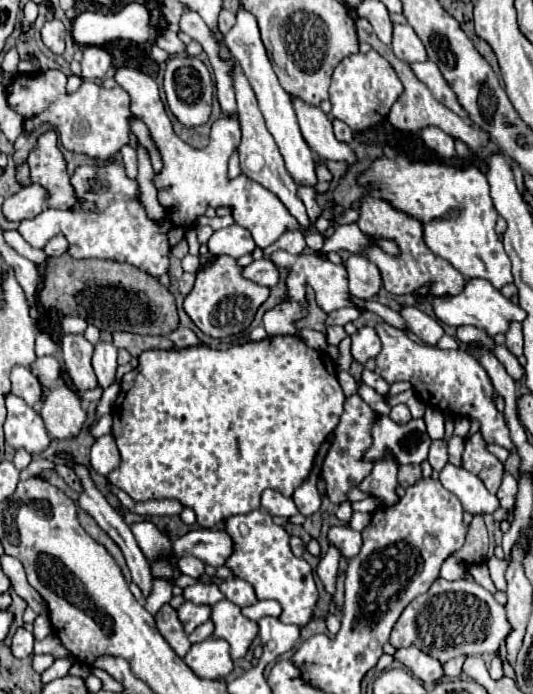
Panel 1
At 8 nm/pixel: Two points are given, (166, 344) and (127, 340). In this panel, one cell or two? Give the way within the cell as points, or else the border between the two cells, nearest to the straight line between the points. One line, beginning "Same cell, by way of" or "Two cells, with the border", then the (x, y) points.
Same cell, by way of (146, 345)

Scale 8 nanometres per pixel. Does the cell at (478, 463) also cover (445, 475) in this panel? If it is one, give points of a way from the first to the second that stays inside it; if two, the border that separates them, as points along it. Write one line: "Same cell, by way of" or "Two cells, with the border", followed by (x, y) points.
Two cells, with the border (461, 465), (466, 470), (472, 472), (472, 474), (476, 474), (484, 482), (484, 486), (486, 486), (490, 494), (496, 495)

